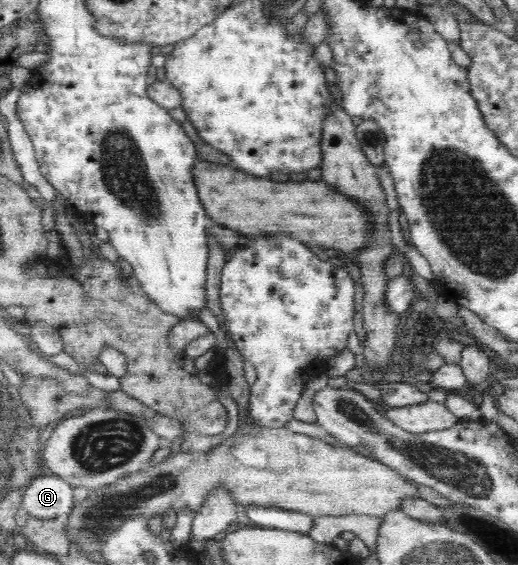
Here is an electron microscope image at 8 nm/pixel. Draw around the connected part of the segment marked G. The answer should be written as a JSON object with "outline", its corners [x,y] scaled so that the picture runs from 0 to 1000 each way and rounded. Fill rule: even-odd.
{"outline":[[[85,835],[46,865],[42,897],[71,919],[112,919],[139,904],[147,869],[112,841]]]}

